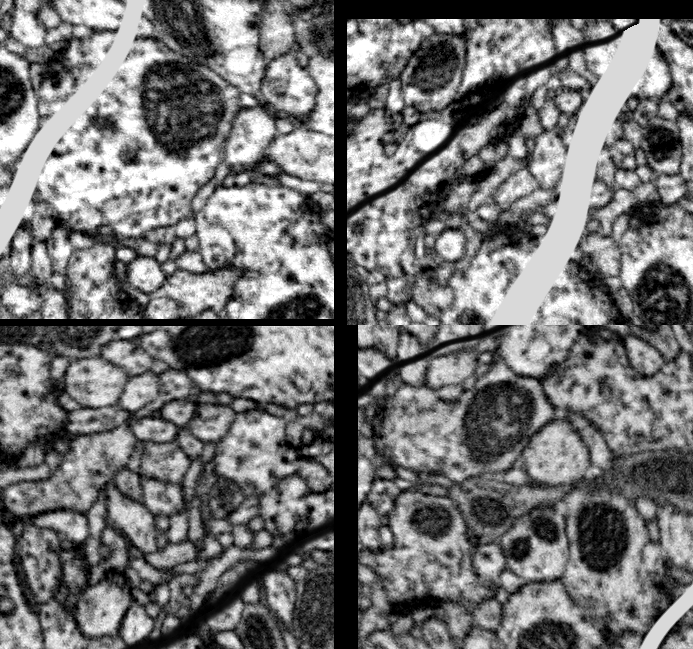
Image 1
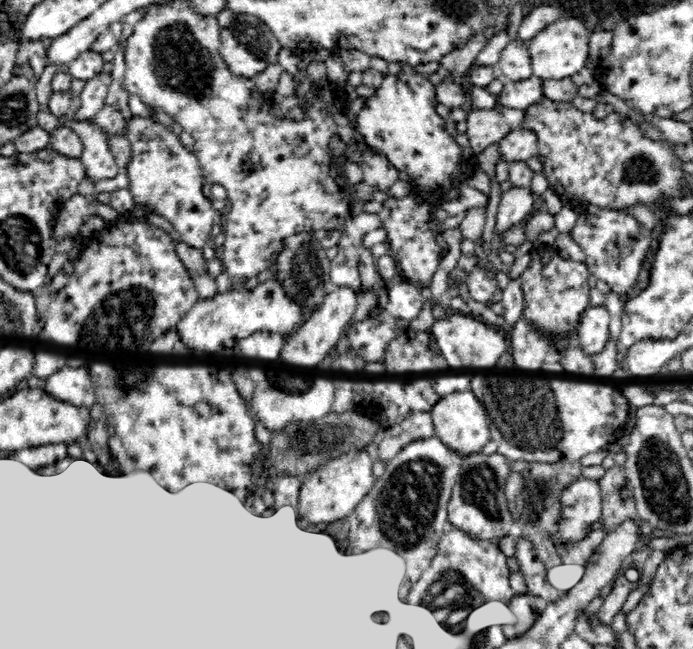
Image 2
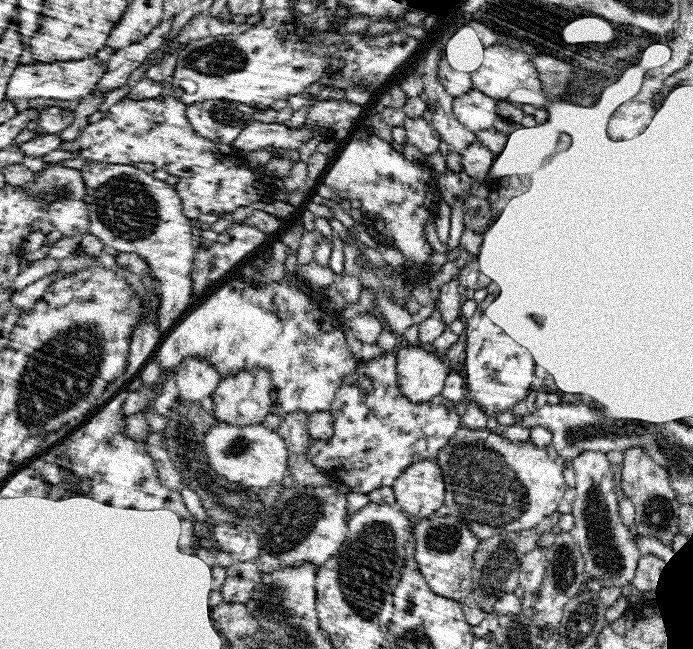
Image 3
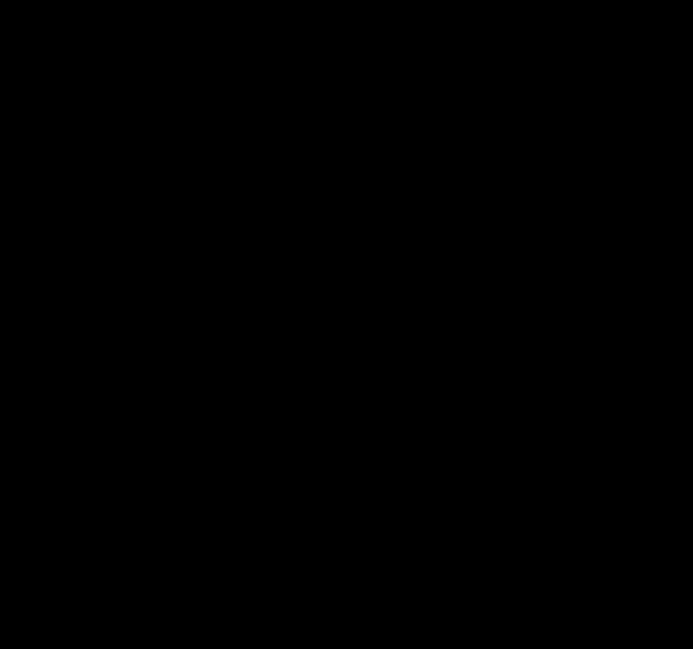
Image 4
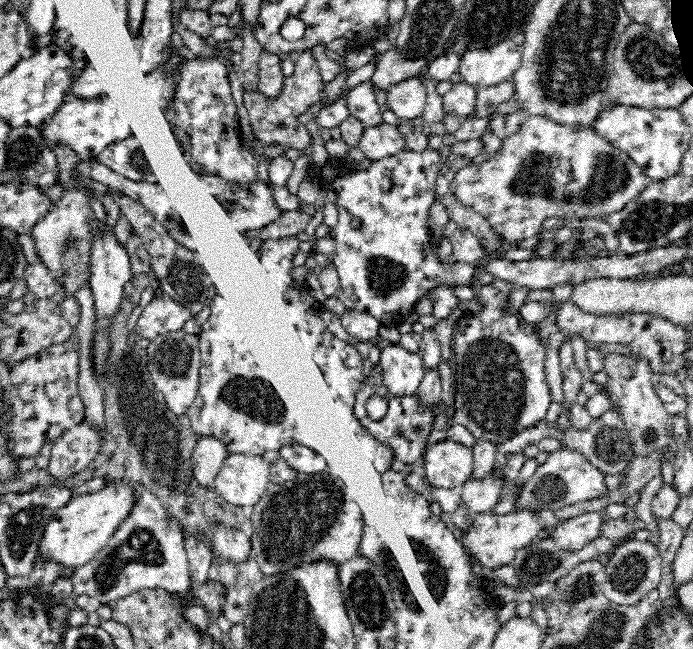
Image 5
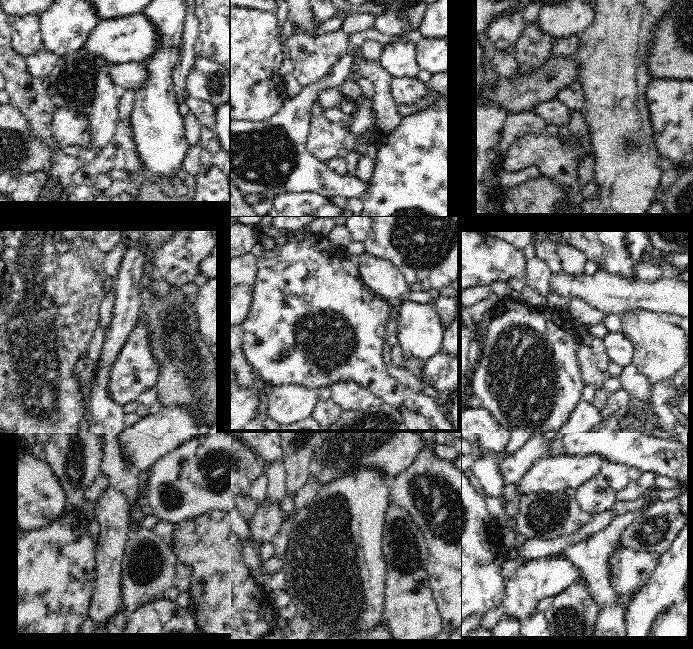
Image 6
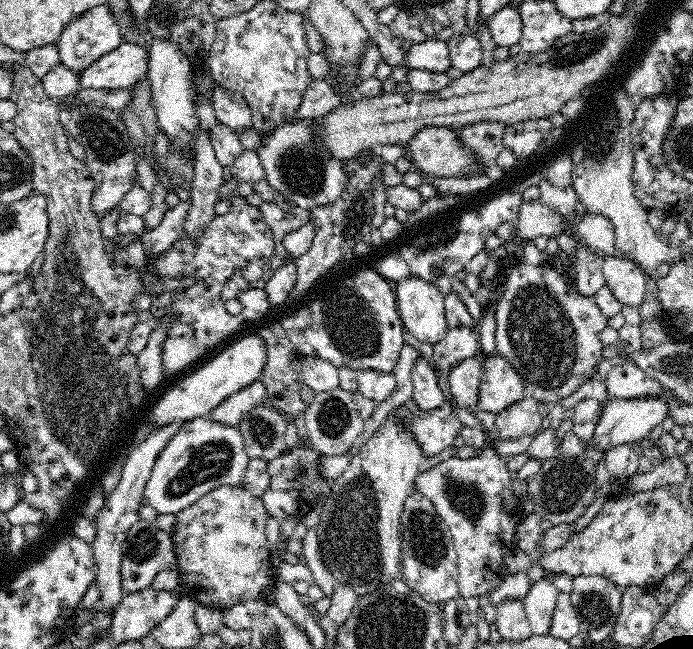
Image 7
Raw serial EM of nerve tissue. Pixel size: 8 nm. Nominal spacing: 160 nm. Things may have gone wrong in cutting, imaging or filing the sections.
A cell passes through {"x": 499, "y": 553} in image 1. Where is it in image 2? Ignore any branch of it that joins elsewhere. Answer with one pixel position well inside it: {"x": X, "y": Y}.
{"x": 534, "y": 571}

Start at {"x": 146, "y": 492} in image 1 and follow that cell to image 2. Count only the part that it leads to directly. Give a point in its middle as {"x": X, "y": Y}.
{"x": 521, "y": 145}

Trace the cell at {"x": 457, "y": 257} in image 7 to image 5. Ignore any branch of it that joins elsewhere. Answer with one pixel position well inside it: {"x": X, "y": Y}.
{"x": 385, "y": 260}

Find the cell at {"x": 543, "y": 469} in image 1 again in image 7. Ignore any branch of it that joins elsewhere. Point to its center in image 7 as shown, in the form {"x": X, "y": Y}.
{"x": 501, "y": 388}

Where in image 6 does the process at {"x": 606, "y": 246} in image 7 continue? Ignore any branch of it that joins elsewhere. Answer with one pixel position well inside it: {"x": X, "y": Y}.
{"x": 611, "y": 294}

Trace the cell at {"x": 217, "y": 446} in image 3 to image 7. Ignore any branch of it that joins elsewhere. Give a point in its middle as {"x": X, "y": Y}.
{"x": 318, "y": 376}

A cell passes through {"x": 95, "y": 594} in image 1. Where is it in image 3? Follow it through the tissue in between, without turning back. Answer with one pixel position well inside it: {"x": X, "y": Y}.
{"x": 503, "y": 347}

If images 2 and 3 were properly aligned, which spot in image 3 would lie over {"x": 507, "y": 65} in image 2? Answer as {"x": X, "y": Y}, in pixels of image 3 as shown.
{"x": 448, "y": 78}

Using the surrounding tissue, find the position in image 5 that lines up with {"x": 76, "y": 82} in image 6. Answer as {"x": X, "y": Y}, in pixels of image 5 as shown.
{"x": 8, "y": 176}

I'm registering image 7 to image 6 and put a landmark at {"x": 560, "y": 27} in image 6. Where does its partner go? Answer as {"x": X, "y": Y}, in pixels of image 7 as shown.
{"x": 569, "y": 18}

